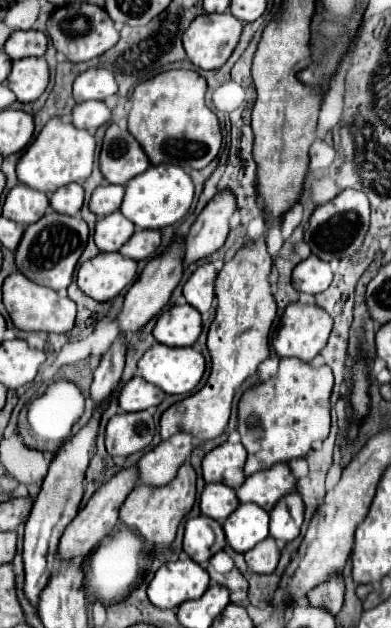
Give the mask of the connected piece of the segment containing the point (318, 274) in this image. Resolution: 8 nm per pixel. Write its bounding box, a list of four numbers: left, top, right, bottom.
[293,255,333,295]

